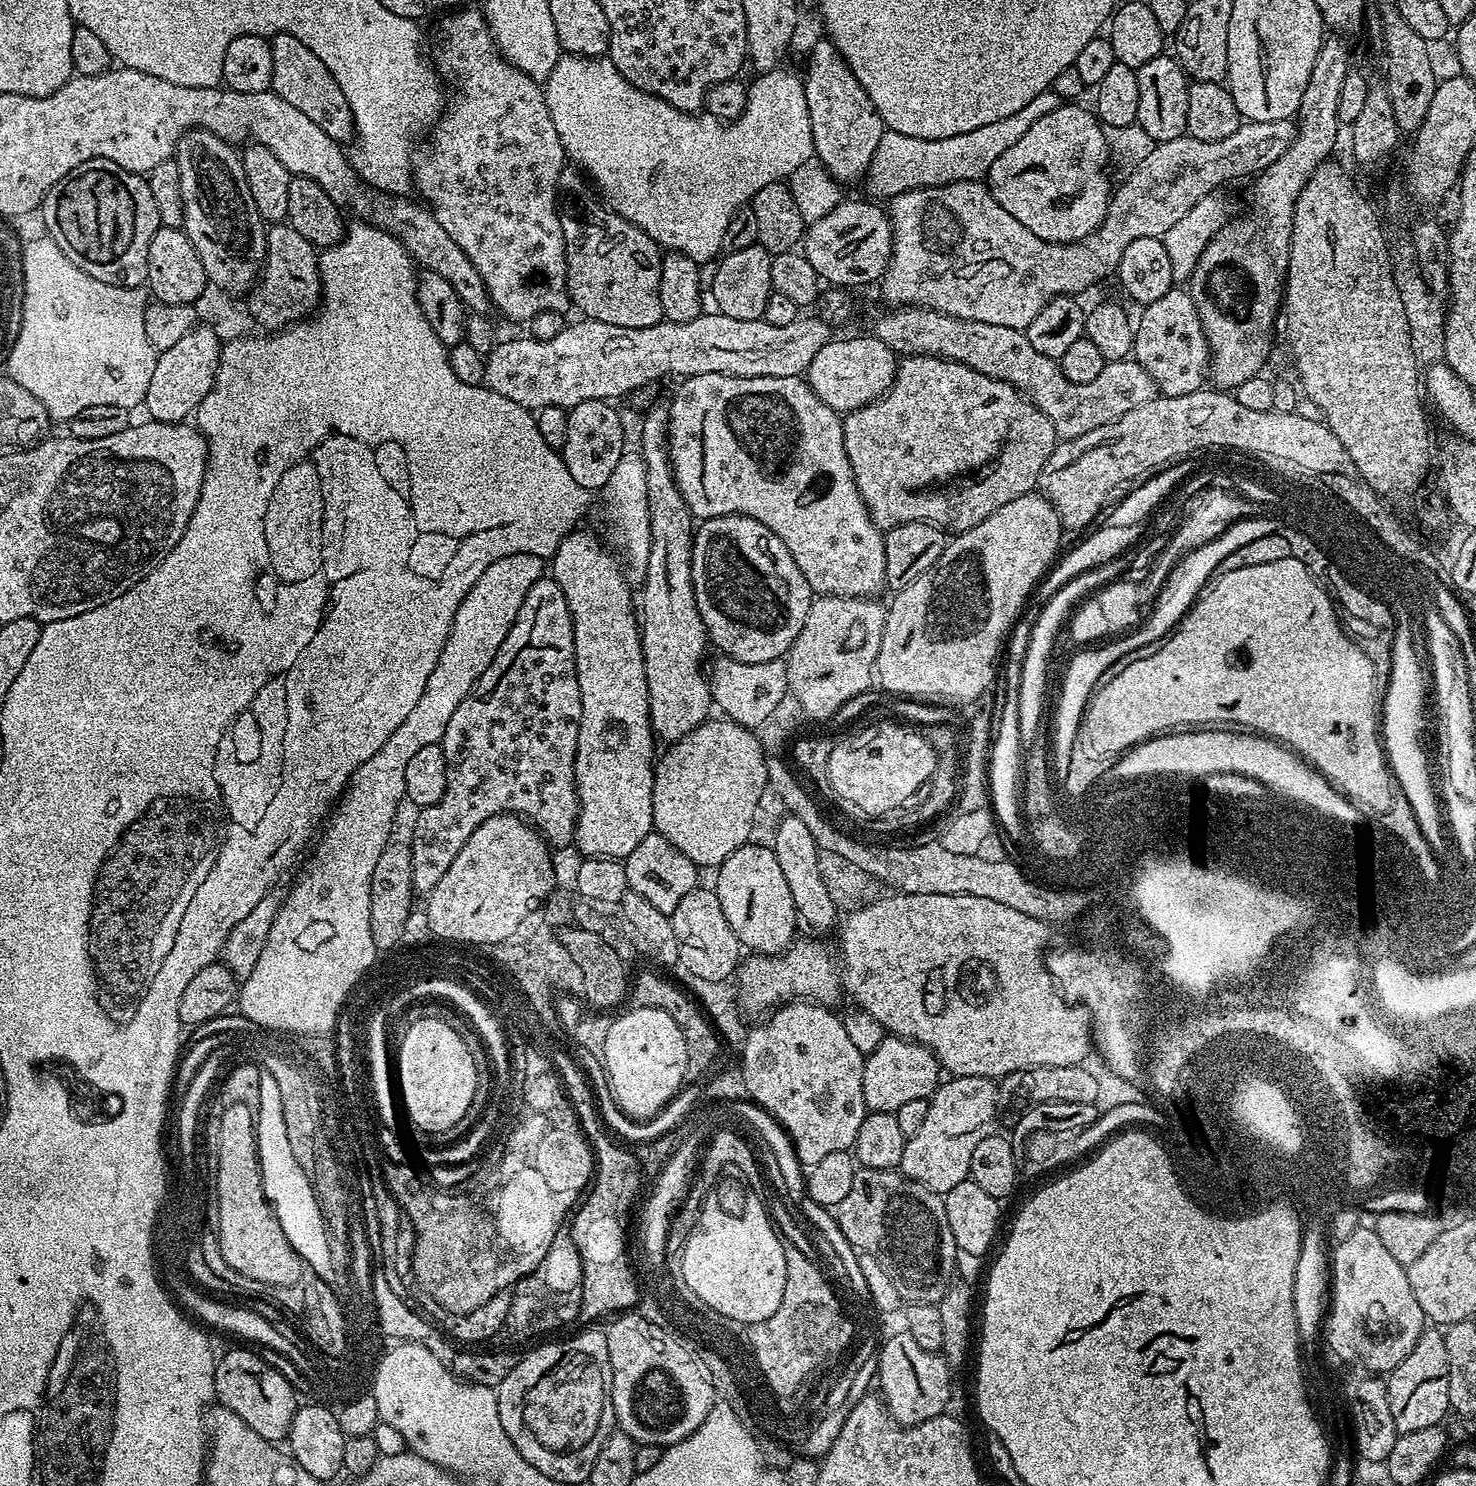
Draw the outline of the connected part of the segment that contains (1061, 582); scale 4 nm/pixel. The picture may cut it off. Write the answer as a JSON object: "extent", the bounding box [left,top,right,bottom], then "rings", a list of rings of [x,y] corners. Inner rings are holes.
{"extent":[986,543,1092,821],"rings":[[[1078,543],[1075,546],[1069,548],[1069,552],[1063,553],[1060,559],[1057,559],[1053,563],[1050,571],[1045,575],[1044,579],[1040,581],[1034,595],[1029,599],[1021,617],[1012,625],[1011,633],[1006,641],[1006,659],[1002,664],[1002,680],[1004,676],[1004,705],[1000,708],[1000,721],[995,721],[994,735],[991,737],[991,749],[990,755],[986,763],[986,775],[987,775],[987,789],[990,793],[990,803],[992,810],[997,821],[1001,820],[1003,816],[1006,816],[1006,812],[1012,810],[1012,786],[1006,786],[1004,788],[1004,782],[1002,782],[1002,772],[1006,770],[1006,776],[1008,776],[1008,782],[1006,784],[1012,784],[1012,776],[1014,774],[1021,773],[1022,765],[1022,749],[1019,742],[1019,730],[1018,730],[1018,696],[1019,696],[1019,683],[1023,680],[1024,659],[1027,656],[1027,647],[1030,644],[1030,636],[1032,630],[1032,624],[1039,618],[1040,610],[1047,600],[1054,595],[1058,589],[1066,586],[1071,579],[1075,578],[1072,572],[1077,572],[1078,575],[1084,572],[1084,564],[1091,564],[1092,560],[1080,560],[1080,552],[1084,552],[1084,548],[1081,548]],[[1002,762],[1008,762],[1008,768],[1002,768]]]}

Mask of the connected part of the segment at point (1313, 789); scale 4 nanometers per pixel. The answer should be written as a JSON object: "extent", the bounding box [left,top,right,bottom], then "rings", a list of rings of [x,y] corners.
{"extent":[1114,728,1351,818],"rings":[[[1219,728],[1214,731],[1182,734],[1180,732],[1163,733],[1153,739],[1137,744],[1123,753],[1114,763],[1120,774],[1140,774],[1140,772],[1161,772],[1178,770],[1176,766],[1200,766],[1213,771],[1242,770],[1252,776],[1258,776],[1282,792],[1318,806],[1320,810],[1346,818],[1351,810],[1344,804],[1346,796],[1328,783],[1323,775],[1297,756],[1290,748],[1271,737],[1252,732]]]}

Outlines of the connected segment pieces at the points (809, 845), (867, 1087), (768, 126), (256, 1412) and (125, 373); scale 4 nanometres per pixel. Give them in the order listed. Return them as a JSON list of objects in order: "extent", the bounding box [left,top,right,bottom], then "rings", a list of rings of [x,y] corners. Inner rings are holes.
[{"extent":[772,815,838,930],"rings":[[[783,815],[775,832],[772,849],[775,858],[778,859],[778,866],[781,867],[786,882],[789,883],[797,917],[816,930],[830,929],[836,920],[838,909],[826,889],[826,884],[824,884],[819,866],[819,848],[808,827],[796,815]]]},{"extent":[862,1035,942,1112],"rings":[[[885,1035],[873,1052],[865,1055],[862,1070],[862,1094],[869,1112],[897,1112],[906,1102],[928,1100],[942,1080],[936,1056],[925,1044],[905,1040],[903,1036]]]},{"extent":[542,55,816,266],"rings":[[[561,55],[560,61],[554,66],[554,70],[550,70],[547,80],[543,81],[542,87],[546,106],[550,110],[550,119],[554,122],[554,130],[558,130],[558,142],[562,142],[565,157],[573,165],[583,169],[589,181],[602,193],[603,199],[611,205],[619,216],[626,218],[626,222],[638,226],[638,230],[642,230],[654,243],[659,244],[661,249],[669,252],[681,252],[686,254],[686,258],[694,258],[696,264],[704,266],[707,265],[707,260],[713,259],[712,261],[715,261],[721,255],[724,248],[726,226],[730,226],[730,218],[734,218],[736,211],[745,207],[751,201],[752,196],[758,194],[758,190],[762,190],[762,186],[787,181],[794,174],[794,170],[798,170],[798,166],[802,166],[807,160],[813,159],[816,151],[814,134],[810,126],[810,106],[806,102],[806,90],[801,73],[799,71],[797,73],[787,72],[784,66],[777,66],[771,68],[768,72],[759,73],[755,79],[756,81],[753,84],[747,85],[746,110],[742,110],[742,114],[737,120],[728,123],[707,114],[683,112],[674,106],[670,106],[662,98],[638,90],[638,86],[634,86],[630,82],[626,82],[626,78],[622,78],[618,66],[614,66],[614,62],[607,55]]]},{"extent":[214,1348,298,1442],"rings":[[[232,1348],[217,1359],[214,1386],[215,1399],[238,1414],[238,1418],[242,1418],[242,1422],[246,1422],[254,1434],[262,1434],[262,1438],[273,1442],[283,1441],[287,1437],[298,1399],[291,1382],[278,1369],[271,1368],[266,1361],[259,1360],[254,1353],[244,1348]]]},{"extent":[6,234,158,422],"rings":[[[47,234],[39,235],[34,237],[29,244],[27,241],[23,245],[24,309],[22,310],[22,322],[18,330],[18,338],[9,352],[6,374],[11,380],[18,382],[18,386],[22,386],[22,390],[30,390],[30,394],[34,394],[34,398],[38,398],[38,402],[42,402],[42,406],[46,408],[53,421],[67,422],[72,420],[74,414],[88,409],[89,406],[122,406],[129,410],[139,409],[146,398],[146,390],[150,390],[150,377],[154,374],[154,366],[158,355],[156,348],[150,342],[150,338],[146,338],[146,322],[144,321],[145,289],[143,287],[110,286],[106,282],[98,282],[98,278],[90,278],[90,274],[86,274],[78,266],[74,266],[74,262],[70,262],[70,258],[66,258],[66,254],[62,254],[62,250],[58,250],[56,243]]]}]

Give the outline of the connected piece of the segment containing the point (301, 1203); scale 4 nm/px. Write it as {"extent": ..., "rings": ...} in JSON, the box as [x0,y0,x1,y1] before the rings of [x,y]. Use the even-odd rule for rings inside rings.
{"extent":[256,1070,330,1258],"rings":[[[266,1070],[260,1073],[256,1109],[258,1110],[258,1147],[261,1158],[260,1176],[264,1179],[264,1193],[268,1203],[271,1204],[272,1210],[282,1226],[282,1234],[286,1234],[292,1248],[301,1258],[308,1257],[307,1255],[315,1247],[327,1251],[330,1246],[330,1235],[324,1215],[316,1201],[310,1178],[306,1178],[306,1170],[302,1170],[302,1166],[298,1166],[298,1158],[294,1158],[294,1150],[290,1150],[290,1138],[286,1138],[286,1114],[282,1110],[282,1093],[278,1090],[278,1081],[274,1078],[274,1074],[270,1074]]]}

